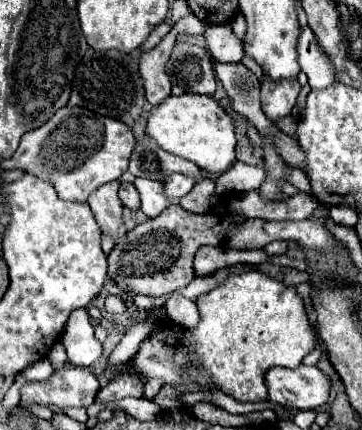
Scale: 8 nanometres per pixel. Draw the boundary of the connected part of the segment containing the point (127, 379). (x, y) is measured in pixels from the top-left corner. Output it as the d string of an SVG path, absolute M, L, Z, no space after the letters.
M123 370L121 374L115 374L113 380L105 386L105 388L99 388L97 396L95 396L95 402L99 404L105 404L105 402L113 402L113 400L121 400L125 396L143 396L141 392L141 378L135 376L133 372L127 372Z

